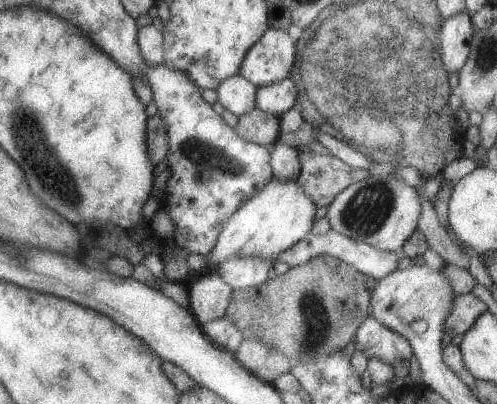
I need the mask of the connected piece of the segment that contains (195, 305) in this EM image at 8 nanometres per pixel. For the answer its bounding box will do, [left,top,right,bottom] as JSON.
[188,273,233,326]

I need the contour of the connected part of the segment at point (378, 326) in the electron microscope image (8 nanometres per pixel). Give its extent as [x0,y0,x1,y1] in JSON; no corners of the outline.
[354,315,414,366]

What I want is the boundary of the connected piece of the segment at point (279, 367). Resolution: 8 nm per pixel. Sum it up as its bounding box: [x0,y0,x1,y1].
[236,339,293,383]

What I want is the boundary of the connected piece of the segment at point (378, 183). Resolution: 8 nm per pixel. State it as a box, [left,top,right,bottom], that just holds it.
[327,175,422,251]

